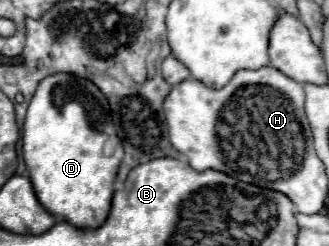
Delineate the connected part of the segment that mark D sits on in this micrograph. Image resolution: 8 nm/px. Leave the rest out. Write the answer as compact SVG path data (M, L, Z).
M54 74L38 84L38 90L30 100L22 128L22 156L38 202L52 216L60 216L64 218L64 222L70 222L72 226L84 230L96 230L98 226L102 226L102 222L106 222L116 172L124 156L124 150L120 138L116 136L108 102L90 80L76 78L70 74Z

